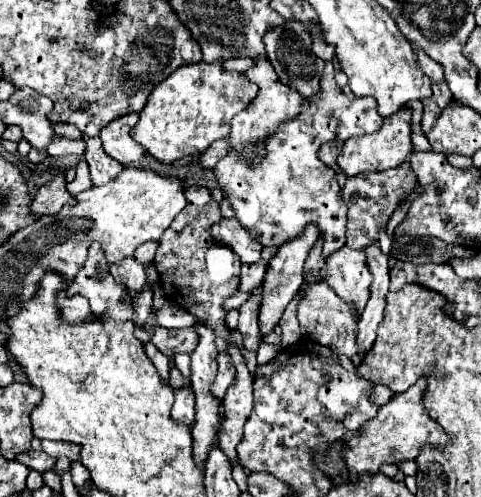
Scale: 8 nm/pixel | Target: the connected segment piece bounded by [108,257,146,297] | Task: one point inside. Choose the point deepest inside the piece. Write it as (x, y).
(131, 274)

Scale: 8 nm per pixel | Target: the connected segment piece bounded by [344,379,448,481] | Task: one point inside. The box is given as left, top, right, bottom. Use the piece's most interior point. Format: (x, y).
(401, 428)

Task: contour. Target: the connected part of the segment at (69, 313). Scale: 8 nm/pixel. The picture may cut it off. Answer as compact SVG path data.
M60 293L58 297L58 307L60 307L60 313L62 313L62 321L66 323L86 323L86 321L92 321L92 313L88 309L88 299L86 297L66 297L64 293Z

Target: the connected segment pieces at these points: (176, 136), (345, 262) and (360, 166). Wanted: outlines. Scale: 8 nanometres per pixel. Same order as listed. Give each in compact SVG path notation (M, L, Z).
M200 61L196 65L178 67L150 93L148 105L144 107L138 123L132 129L132 139L166 165L186 155L198 157L210 147L212 141L228 135L232 117L238 111L246 109L256 93L256 83L244 79L244 73L226 71L222 67L222 61Z
M316 241L316 245L312 247L306 265L304 265L304 279L308 283L318 283L324 281L340 299L344 299L346 303L354 305L354 313L356 317L362 315L366 301L370 297L370 283L372 283L372 273L368 269L368 261L366 261L366 253L364 251L356 251L356 249L340 249L336 253L332 253L330 257L322 257L322 243Z
M400 109L394 115L390 115L388 119L384 119L384 125L380 127L380 131L376 131L372 135L362 135L362 137L348 139L342 147L342 151L340 151L340 159L336 159L340 171L346 177L352 177L352 175L366 173L366 171L392 169L392 167L398 167L400 163L404 163L414 149L412 139L410 139L410 135L412 135L410 117L412 117L410 109Z

